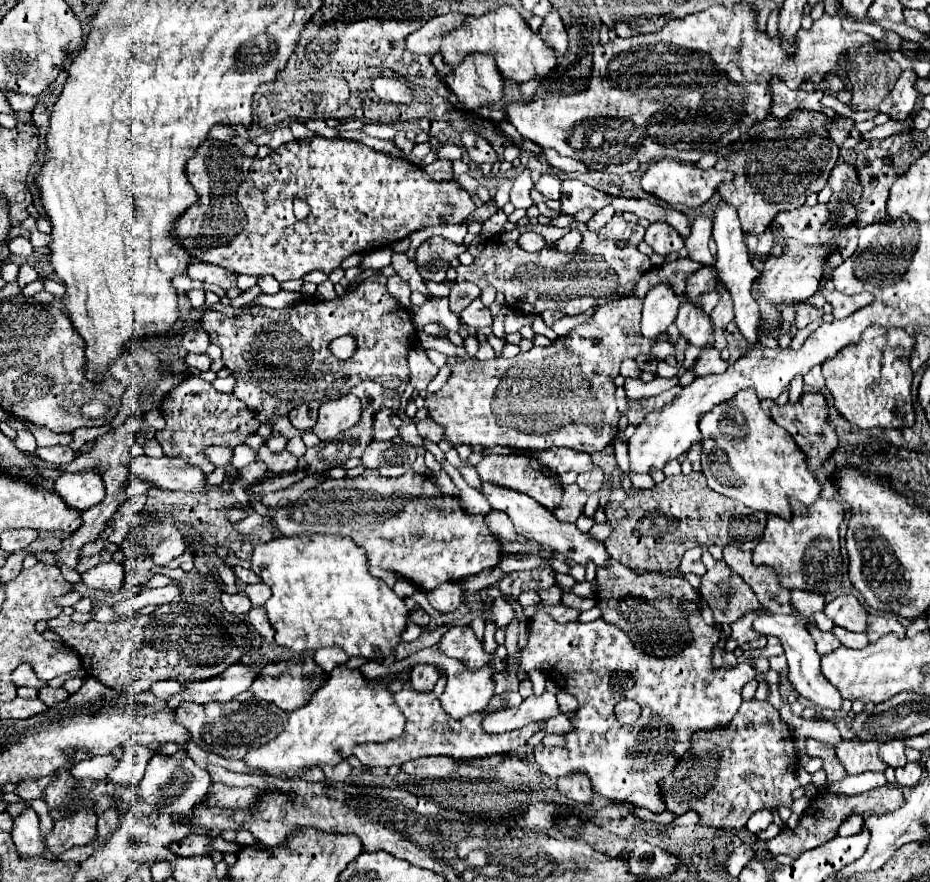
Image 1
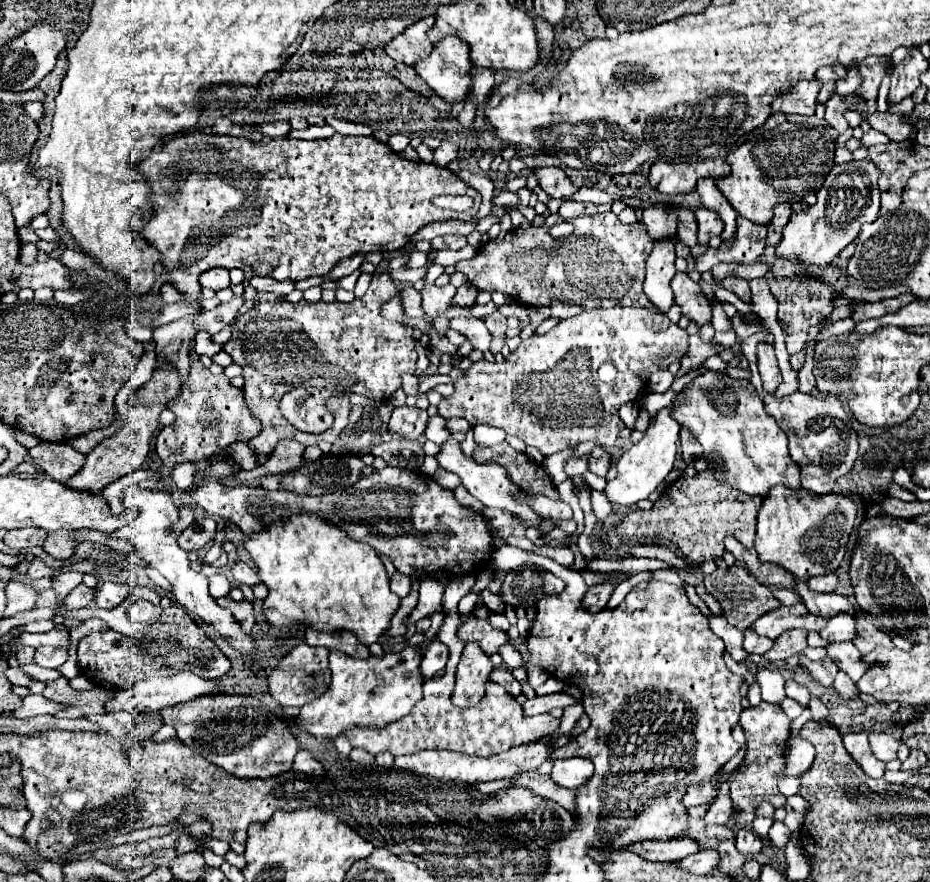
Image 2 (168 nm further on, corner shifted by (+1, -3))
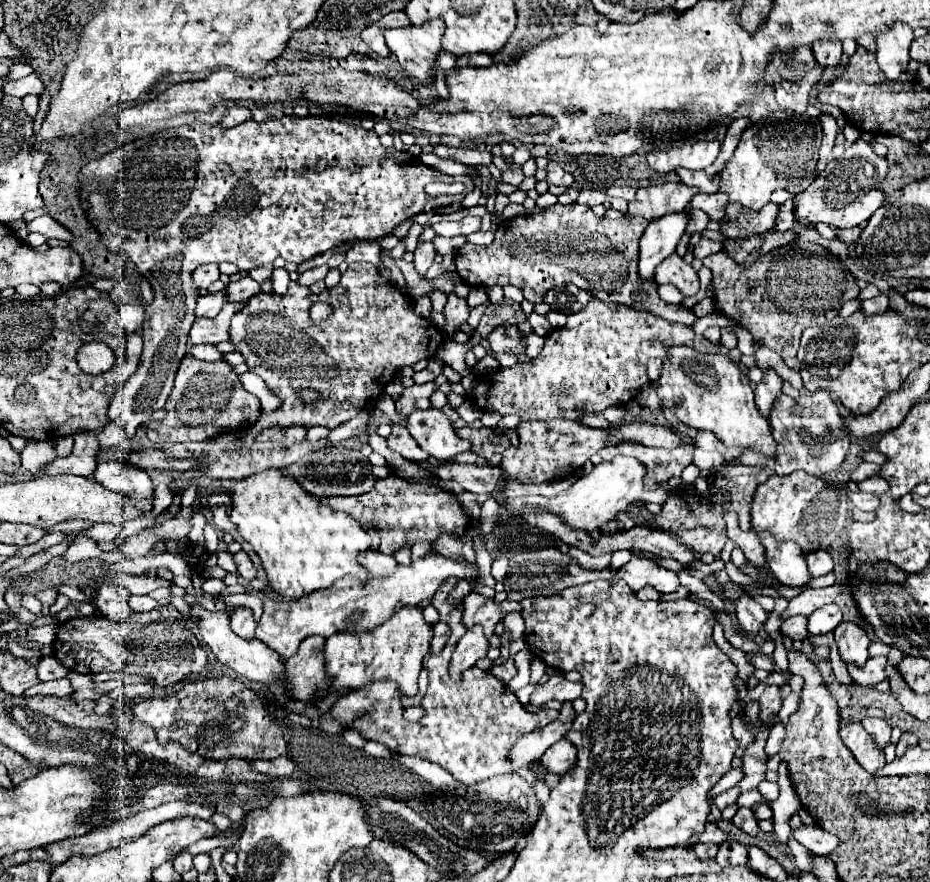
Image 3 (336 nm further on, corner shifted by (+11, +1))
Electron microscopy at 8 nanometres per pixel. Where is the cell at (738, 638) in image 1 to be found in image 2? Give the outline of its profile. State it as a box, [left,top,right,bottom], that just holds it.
[752,603,828,639]

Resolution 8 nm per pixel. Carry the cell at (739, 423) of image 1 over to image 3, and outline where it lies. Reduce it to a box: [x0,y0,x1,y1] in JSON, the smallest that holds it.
[658,347,776,463]

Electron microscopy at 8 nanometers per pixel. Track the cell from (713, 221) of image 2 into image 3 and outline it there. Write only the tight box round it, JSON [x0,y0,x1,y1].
[690,193,728,221]

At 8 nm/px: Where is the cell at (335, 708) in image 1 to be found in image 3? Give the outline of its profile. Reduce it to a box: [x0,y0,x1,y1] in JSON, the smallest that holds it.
[312,607,432,701]

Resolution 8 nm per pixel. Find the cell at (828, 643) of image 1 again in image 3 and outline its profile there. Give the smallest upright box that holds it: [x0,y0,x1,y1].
[848,657,888,687]

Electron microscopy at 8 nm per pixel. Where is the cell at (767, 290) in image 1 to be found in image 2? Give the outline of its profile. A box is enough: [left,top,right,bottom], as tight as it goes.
[776,161,880,263]

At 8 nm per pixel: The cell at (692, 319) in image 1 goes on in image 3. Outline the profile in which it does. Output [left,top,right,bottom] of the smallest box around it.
[654,253,698,297]

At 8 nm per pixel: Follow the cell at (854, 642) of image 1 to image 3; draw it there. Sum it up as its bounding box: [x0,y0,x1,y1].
[808,603,842,635]

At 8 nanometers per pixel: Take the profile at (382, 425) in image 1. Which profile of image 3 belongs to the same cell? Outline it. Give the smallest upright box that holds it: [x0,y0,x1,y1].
[396,383,436,415]

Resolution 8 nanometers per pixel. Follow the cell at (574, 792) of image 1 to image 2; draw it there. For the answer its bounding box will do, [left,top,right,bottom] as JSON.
[552,757,592,789]

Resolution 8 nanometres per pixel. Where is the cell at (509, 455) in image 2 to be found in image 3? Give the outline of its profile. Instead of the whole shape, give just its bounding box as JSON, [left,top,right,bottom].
[456,426,510,467]

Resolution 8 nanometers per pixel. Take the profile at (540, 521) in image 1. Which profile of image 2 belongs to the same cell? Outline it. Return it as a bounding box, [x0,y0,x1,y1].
[436,435,542,527]

